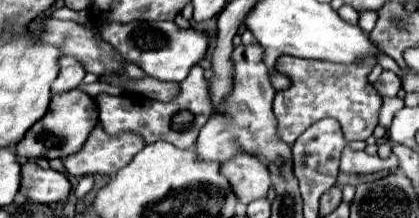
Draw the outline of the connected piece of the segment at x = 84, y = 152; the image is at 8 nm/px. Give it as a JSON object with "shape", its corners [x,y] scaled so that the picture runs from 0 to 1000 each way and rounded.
{"shape":[[[239,569],[215,606],[200,679],[186,706],[153,725],[153,761],[172,807],[205,798],[277,798],[296,771],[325,697],[344,679],[344,642],[334,624],[291,606],[286,624],[258,624]]]}

